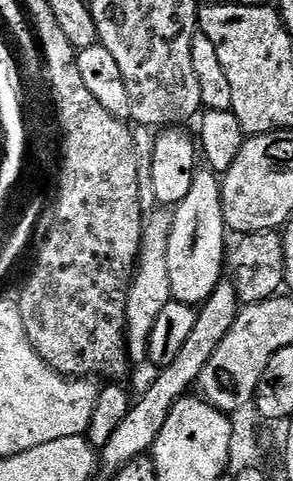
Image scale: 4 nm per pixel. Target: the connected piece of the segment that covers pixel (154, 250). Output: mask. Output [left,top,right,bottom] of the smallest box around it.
[126,208,172,359]

